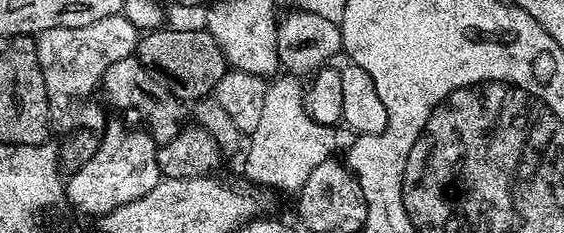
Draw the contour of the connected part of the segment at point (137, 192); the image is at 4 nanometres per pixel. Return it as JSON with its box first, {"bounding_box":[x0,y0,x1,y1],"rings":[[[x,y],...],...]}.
{"bounding_box":[66,122,161,216],"rings":[[[123,122],[106,123],[97,152],[93,152],[93,160],[66,179],[67,200],[76,211],[79,209],[87,214],[102,216],[119,205],[145,196],[157,185],[161,179],[157,164],[157,143],[146,129],[143,130],[130,130]]]}

